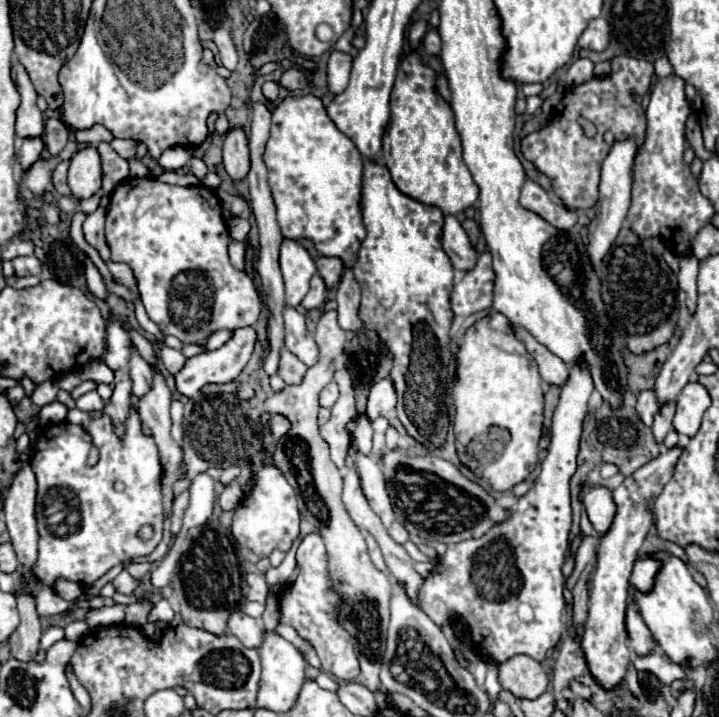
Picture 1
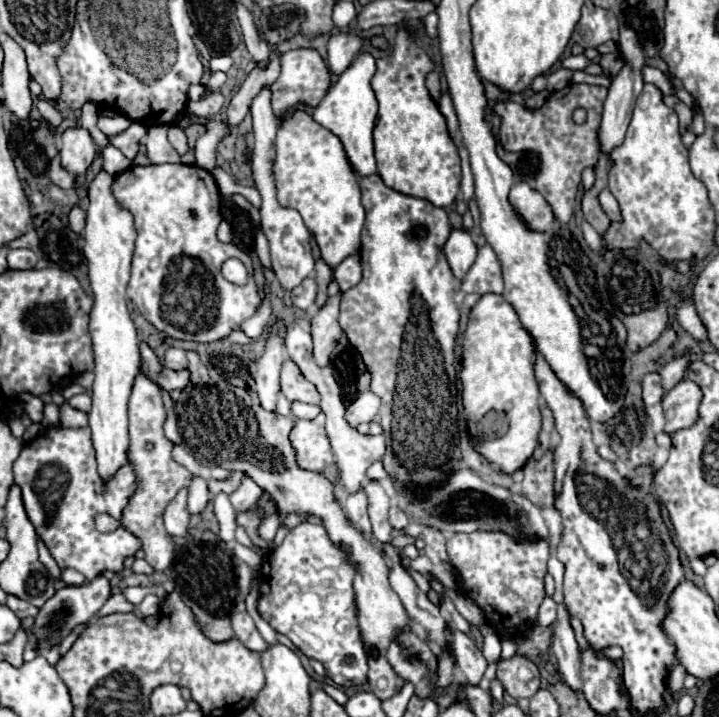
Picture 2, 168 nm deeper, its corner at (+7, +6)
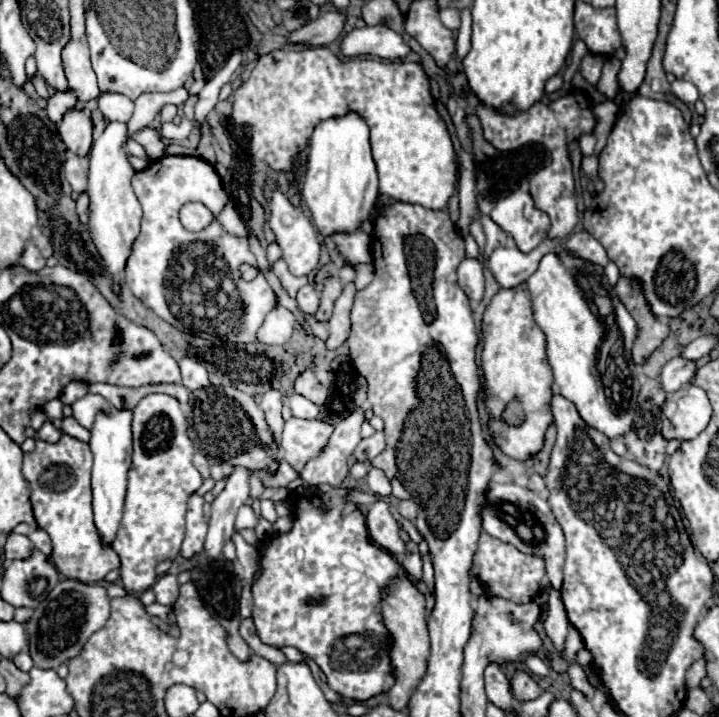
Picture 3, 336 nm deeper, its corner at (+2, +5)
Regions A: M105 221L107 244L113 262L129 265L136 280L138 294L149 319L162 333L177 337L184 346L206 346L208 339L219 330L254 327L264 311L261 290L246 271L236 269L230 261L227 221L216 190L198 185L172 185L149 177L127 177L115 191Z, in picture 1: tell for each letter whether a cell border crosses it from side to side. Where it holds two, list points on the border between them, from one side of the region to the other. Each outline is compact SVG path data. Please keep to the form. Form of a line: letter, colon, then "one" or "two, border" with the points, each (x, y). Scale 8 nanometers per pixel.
A: one

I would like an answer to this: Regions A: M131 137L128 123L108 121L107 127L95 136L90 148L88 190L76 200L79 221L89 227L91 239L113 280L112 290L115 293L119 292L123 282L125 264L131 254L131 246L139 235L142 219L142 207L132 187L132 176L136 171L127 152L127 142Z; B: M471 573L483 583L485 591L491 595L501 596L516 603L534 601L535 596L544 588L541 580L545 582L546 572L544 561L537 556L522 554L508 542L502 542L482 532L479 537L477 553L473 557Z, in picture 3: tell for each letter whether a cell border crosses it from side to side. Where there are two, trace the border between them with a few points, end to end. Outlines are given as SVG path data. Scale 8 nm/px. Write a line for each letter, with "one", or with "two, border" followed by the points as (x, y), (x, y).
A: two, border (87, 193), (89, 201), (88, 224)
B: one

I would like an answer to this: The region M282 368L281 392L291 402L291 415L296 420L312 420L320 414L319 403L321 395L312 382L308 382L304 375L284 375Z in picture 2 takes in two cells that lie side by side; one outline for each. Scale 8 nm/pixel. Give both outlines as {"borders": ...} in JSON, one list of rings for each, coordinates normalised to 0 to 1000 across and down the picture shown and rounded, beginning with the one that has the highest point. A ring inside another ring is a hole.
{"borders":[[[[392,513],[392,541],[391,547],[403,561],[420,561],[444,565],[446,551],[434,533],[428,533],[423,523],[395,523]]],[[[405,561],[405,568],[405,579],[408,579],[412,586],[434,586],[446,575],[444,565],[430,562]]]]}

